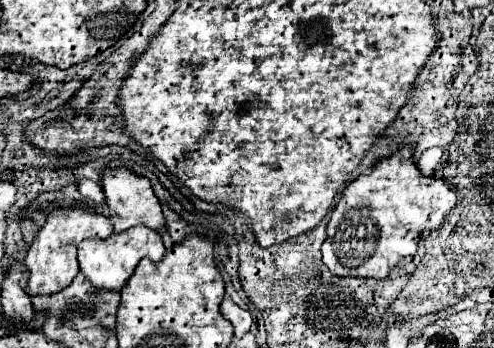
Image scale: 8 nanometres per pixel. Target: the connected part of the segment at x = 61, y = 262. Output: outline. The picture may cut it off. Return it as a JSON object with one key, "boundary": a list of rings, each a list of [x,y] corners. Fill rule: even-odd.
{"boundary":[[[58,209],[52,215],[48,215],[46,225],[36,235],[24,259],[26,269],[30,273],[26,287],[28,295],[42,297],[66,289],[78,275],[78,261],[76,261],[78,243],[82,243],[84,239],[106,239],[108,235],[112,235],[112,223],[100,213],[88,213],[84,209]]]}

